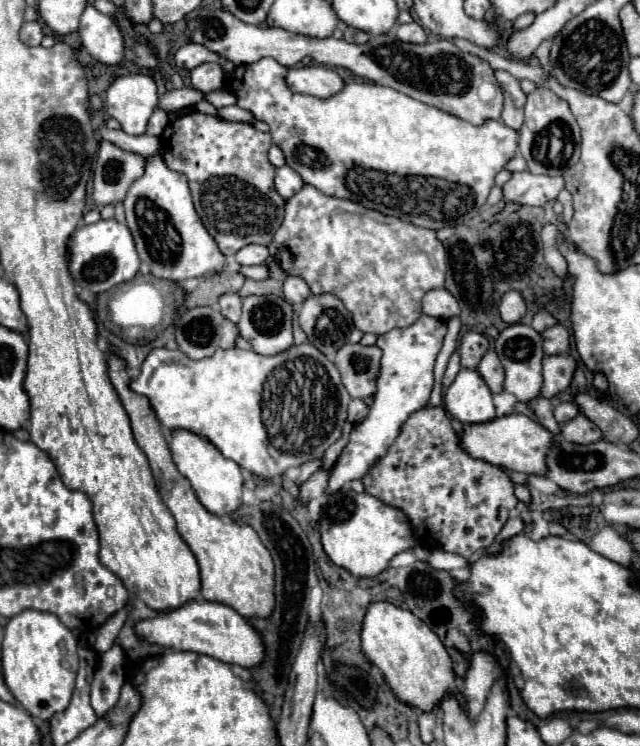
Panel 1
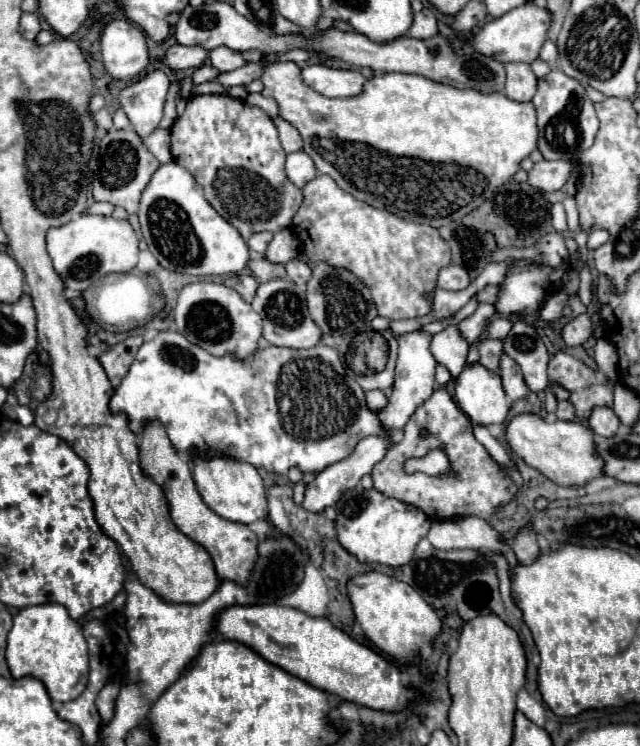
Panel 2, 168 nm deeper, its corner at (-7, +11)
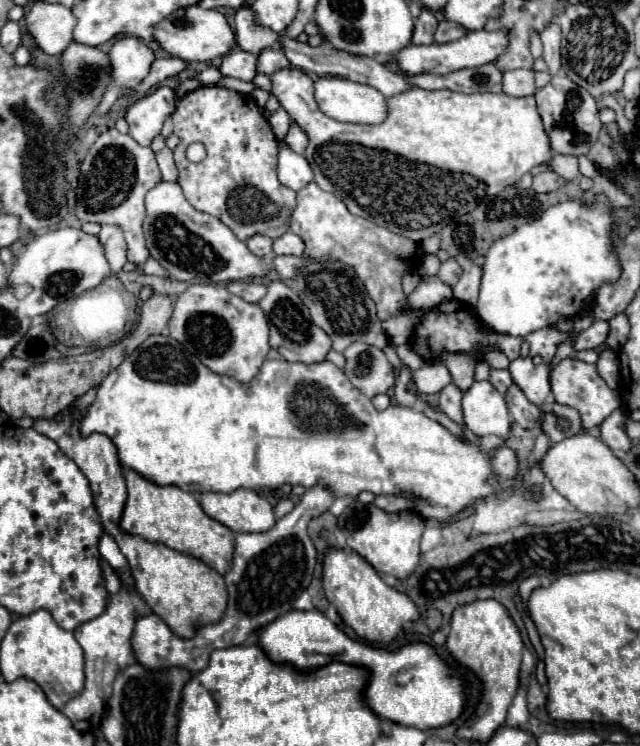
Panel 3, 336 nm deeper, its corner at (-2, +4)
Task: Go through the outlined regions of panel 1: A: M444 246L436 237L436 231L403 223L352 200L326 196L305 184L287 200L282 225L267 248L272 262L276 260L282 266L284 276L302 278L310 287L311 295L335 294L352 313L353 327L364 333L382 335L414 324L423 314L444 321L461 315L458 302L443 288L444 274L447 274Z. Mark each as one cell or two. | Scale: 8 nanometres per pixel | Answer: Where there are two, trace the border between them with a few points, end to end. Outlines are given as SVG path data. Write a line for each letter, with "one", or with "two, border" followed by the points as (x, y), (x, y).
A: two, border (442, 287), (432, 288), (422, 297), (421, 306), (423, 313)

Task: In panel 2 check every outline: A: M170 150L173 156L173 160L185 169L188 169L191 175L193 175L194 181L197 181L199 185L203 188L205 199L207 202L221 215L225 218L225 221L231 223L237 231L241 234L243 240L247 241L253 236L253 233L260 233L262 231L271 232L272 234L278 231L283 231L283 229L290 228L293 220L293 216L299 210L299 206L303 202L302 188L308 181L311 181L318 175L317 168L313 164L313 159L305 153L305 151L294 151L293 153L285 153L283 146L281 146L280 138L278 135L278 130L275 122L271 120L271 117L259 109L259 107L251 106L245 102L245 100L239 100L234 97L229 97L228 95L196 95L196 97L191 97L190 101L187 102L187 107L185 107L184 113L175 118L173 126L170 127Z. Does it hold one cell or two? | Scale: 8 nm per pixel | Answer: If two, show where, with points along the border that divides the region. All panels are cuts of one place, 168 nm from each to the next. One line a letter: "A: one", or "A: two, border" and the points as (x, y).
A: two, border (288, 154), (285, 158), (283, 170), (286, 176), (301, 188)

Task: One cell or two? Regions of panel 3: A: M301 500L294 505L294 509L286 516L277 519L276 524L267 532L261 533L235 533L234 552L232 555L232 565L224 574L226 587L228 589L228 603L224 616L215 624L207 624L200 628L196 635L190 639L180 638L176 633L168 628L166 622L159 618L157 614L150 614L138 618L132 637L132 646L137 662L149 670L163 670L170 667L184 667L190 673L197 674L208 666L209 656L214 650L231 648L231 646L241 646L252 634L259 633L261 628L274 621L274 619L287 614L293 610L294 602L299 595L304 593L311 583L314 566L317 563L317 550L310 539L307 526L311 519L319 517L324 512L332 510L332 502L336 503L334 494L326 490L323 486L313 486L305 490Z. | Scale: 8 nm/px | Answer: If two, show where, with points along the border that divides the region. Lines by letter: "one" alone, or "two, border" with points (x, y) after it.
A: one

